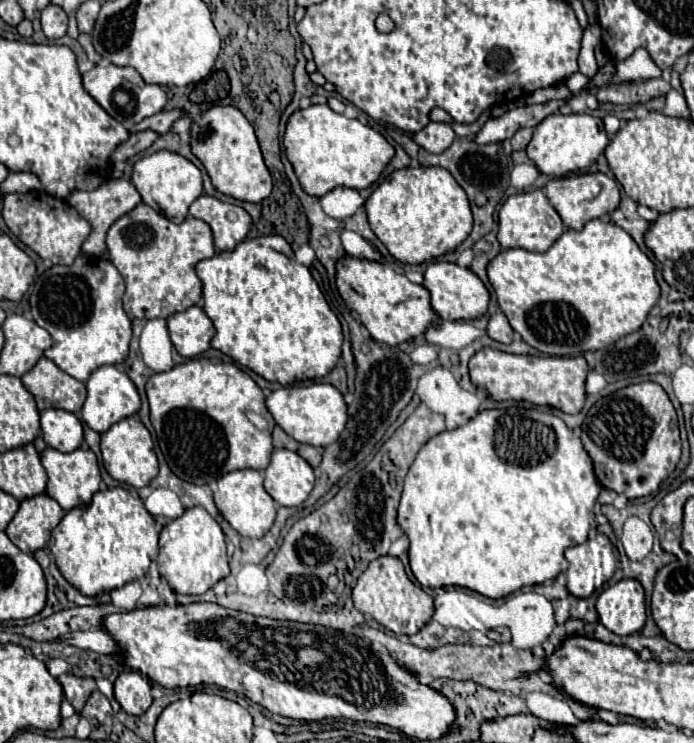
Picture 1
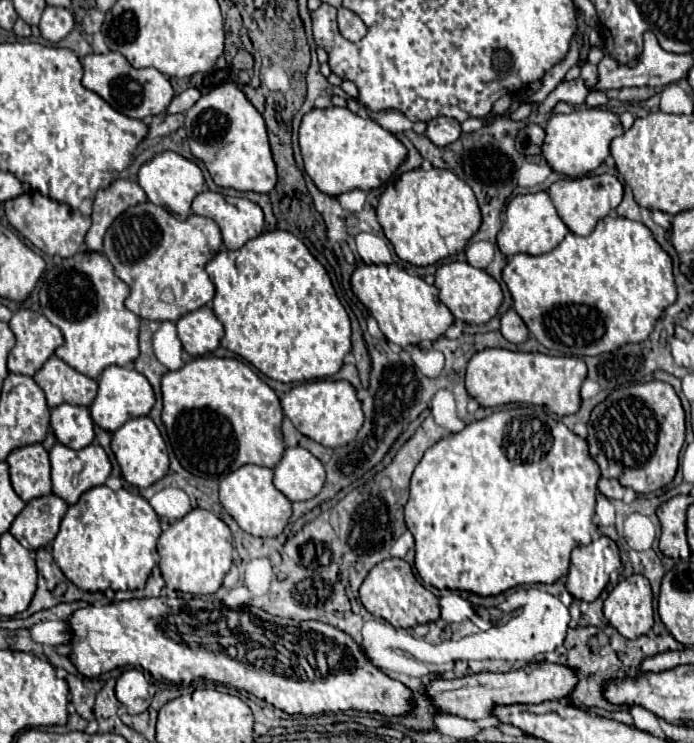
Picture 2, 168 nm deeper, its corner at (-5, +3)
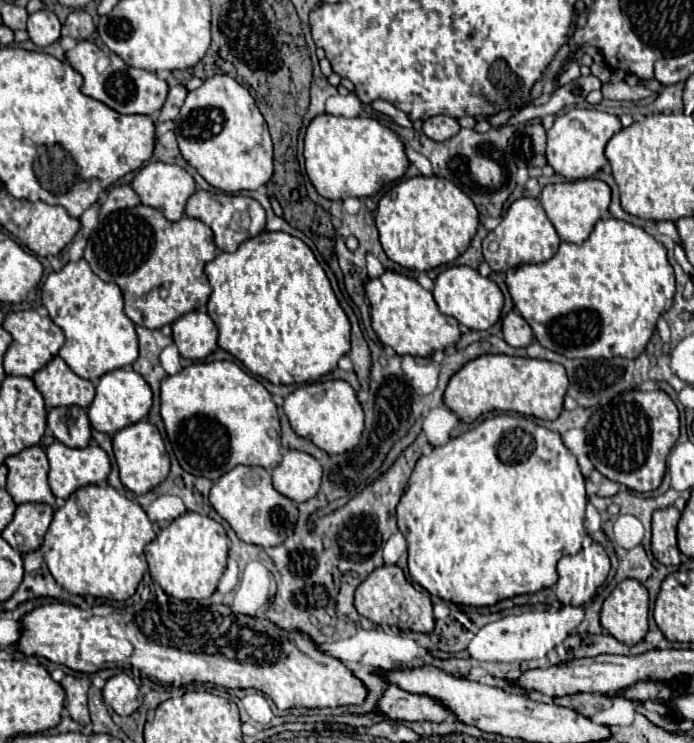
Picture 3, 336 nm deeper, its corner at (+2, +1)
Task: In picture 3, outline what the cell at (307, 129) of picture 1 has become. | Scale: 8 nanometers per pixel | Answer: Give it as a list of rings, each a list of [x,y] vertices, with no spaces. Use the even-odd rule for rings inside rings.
[[[318,114],[310,120],[304,134],[304,164],[306,174],[320,196],[344,200],[348,196],[372,196],[382,184],[400,178],[410,162],[398,136],[378,120]]]

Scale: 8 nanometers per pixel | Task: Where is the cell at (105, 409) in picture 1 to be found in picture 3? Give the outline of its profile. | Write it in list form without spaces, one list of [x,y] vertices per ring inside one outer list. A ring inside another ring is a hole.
[[[118,368],[118,370],[112,370],[112,372],[104,374],[98,380],[96,398],[88,408],[88,418],[90,418],[92,428],[112,436],[120,428],[124,428],[128,424],[134,424],[136,420],[146,418],[150,406],[152,406],[152,390],[148,388],[146,380],[138,372],[134,372],[132,368]]]

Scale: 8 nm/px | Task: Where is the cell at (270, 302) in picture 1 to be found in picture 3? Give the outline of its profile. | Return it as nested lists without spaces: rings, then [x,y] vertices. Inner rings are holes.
[[[262,232],[254,238],[248,238],[246,242],[242,242],[238,246],[238,250],[234,254],[230,252],[222,252],[218,258],[214,258],[210,264],[206,264],[206,276],[210,280],[210,286],[212,286],[212,294],[210,294],[210,300],[208,300],[208,316],[214,320],[220,336],[218,336],[218,346],[226,352],[230,352],[234,358],[238,358],[252,374],[256,376],[262,376],[266,380],[270,380],[272,384],[306,384],[306,382],[312,382],[312,380],[318,380],[320,376],[326,376],[328,372],[336,370],[338,366],[338,360],[350,350],[350,322],[344,314],[344,310],[340,308],[338,300],[336,300],[336,294],[326,278],[326,272],[322,270],[322,266],[318,264],[318,260],[314,258],[314,252],[298,238],[286,234],[286,232]]]

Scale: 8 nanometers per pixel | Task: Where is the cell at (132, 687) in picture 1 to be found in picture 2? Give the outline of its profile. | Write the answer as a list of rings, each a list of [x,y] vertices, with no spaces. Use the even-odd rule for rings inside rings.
[[[125,670],[117,678],[115,696],[129,714],[141,714],[151,704],[149,682],[139,670]]]

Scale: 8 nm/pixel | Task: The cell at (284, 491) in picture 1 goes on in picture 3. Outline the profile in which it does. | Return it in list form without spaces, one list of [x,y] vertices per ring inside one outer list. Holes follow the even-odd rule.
[[[288,450],[282,462],[272,470],[274,488],[298,504],[316,496],[320,488],[320,478],[320,462],[314,456],[298,450]]]

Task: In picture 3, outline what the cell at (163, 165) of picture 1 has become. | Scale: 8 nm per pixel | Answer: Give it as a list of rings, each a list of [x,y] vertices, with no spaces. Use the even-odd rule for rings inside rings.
[[[150,162],[138,170],[132,188],[142,204],[158,208],[170,222],[176,222],[184,216],[186,200],[196,192],[196,182],[176,164]]]

